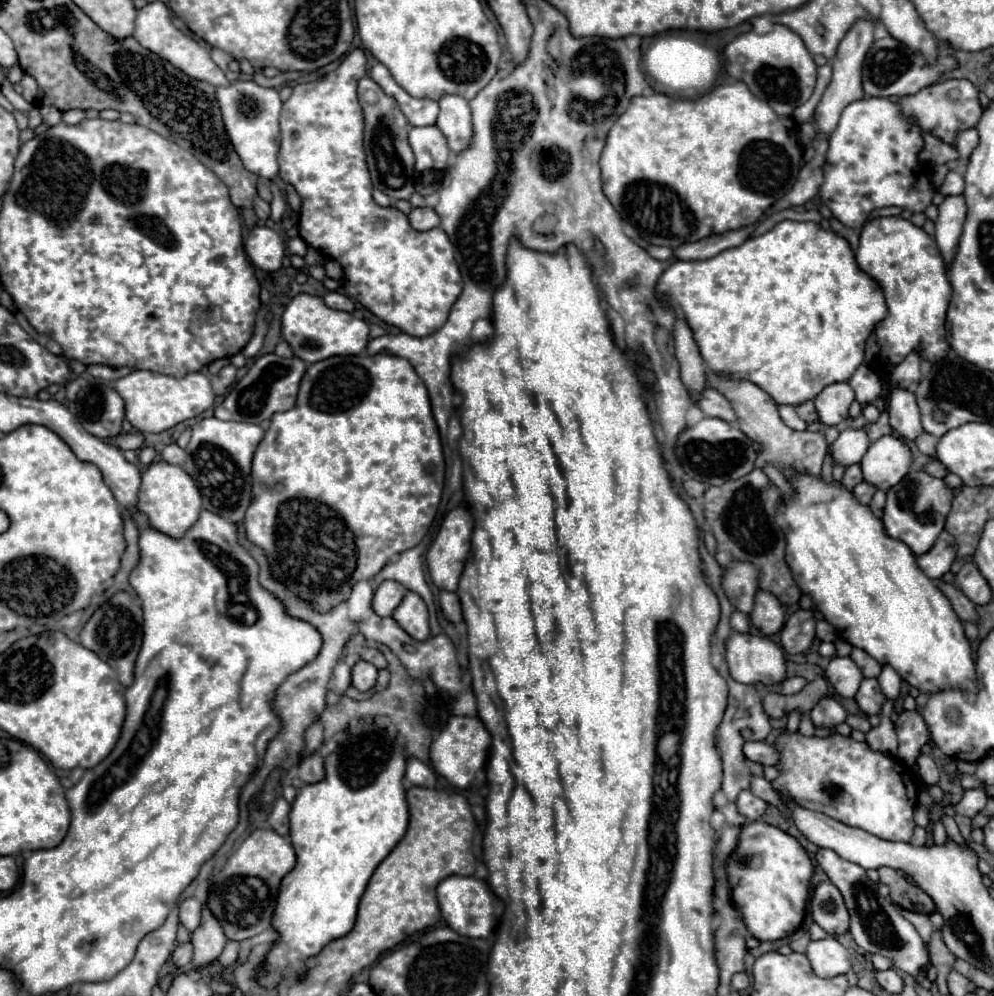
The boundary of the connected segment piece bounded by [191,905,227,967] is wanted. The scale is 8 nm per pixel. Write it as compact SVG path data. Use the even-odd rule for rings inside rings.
M207 905L203 907L201 925L193 931L191 939L193 939L193 947L195 947L195 955L193 955L193 961L191 961L193 967L203 967L203 965L213 963L225 947L227 937L223 935L219 921L211 915Z

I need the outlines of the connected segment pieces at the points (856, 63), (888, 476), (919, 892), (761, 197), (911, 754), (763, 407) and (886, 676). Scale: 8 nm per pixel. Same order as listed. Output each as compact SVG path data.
M857 19L853 23L853 27L847 31L847 35L841 39L839 47L837 47L837 59L833 63L833 79L831 83L827 85L825 93L823 93L823 99L815 111L815 117L817 117L817 131L819 133L825 133L825 135L831 135L833 129L837 127L839 123L839 117L841 117L841 111L853 103L853 101L859 101L863 99L863 87L861 87L861 67L863 67L863 59L865 59L865 53L869 51L871 43L873 43L873 29L875 29L875 23L871 19Z
M893 435L877 439L861 459L865 481L877 489L889 489L899 483L913 461L909 445Z
M879 867L877 871L879 871L879 883L885 883L891 889L891 899L899 907L909 909L913 913L923 913L923 915L929 915L935 911L933 899L915 883L905 879L899 871L891 867Z
M743 81L719 85L707 95L687 101L661 93L631 99L627 111L607 135L599 161L603 193L617 213L649 243L679 247L713 233L725 233L753 225L779 201L795 183L803 155L795 139L795 121L775 115L757 95L751 95Z
M903 711L895 723L895 729L899 737L897 759L911 767L915 765L921 747L931 739L929 727L919 711Z
M707 373L707 385L715 387L721 395L725 395L725 399L729 399L729 403L737 415L739 429L747 437L751 437L763 445L763 453L759 453L759 457L755 460L756 468L763 468L765 463L773 463L775 467L793 467L793 469L799 469L799 471L805 471L811 475L821 475L821 463L823 463L823 457L827 451L827 443L819 431L815 431L815 433L813 431L795 431L795 429L787 427L779 417L779 405L751 381Z
M883 665L883 671L877 677L881 691L885 693L887 699L897 699L899 697L899 687L901 687L901 677L891 665Z

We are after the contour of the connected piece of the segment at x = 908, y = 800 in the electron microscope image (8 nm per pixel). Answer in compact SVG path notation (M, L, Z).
M785 731L777 737L773 747L779 751L779 763L775 763L779 777L775 777L771 785L789 801L797 803L799 807L825 813L831 819L841 821L849 827L863 829L879 839L887 839L887 841L911 839L913 827L915 827L913 807L917 803L917 783L907 773L907 769L893 757L873 751L865 741L859 743L853 737L843 737L839 733L833 733L829 737L815 737L815 735L807 737L807 735L801 735L799 731L795 733Z

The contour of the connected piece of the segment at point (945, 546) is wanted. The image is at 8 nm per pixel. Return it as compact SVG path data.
M947 531L939 535L931 551L917 557L921 571L929 579L941 579L951 569L953 561L955 561L955 539Z

